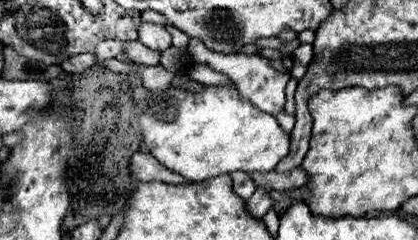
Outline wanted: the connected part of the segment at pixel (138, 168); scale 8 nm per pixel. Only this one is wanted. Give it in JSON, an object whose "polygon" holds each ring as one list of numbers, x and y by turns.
{"polygon":[[142,150,134,152,130,156,130,174,140,182,150,182,150,180,160,180,160,182,168,182,168,184,186,182,180,174,168,170,152,154,142,152]]}

